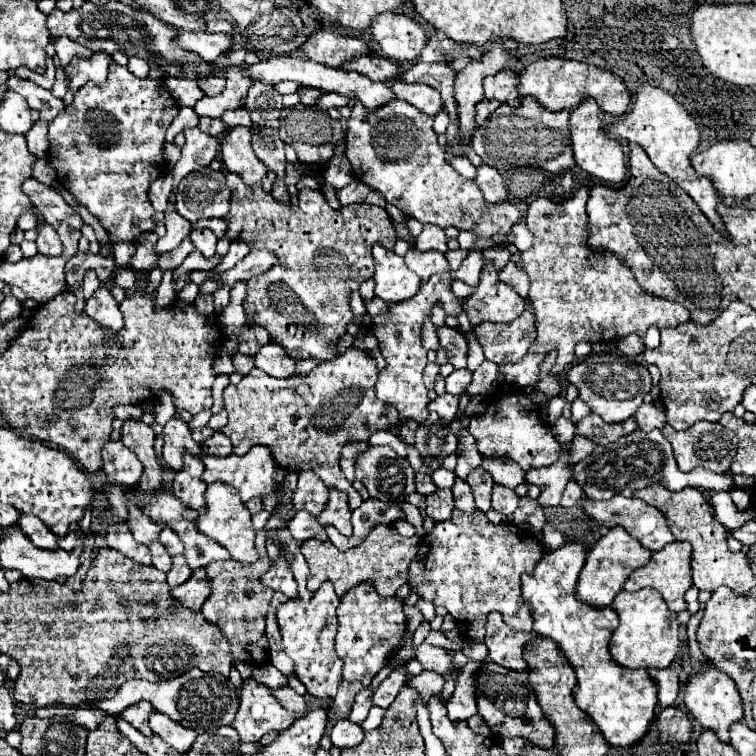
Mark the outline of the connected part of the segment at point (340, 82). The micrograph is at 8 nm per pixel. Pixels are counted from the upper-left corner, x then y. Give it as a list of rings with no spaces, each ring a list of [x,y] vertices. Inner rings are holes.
[[[285,55],[285,57],[277,57],[277,59],[271,59],[271,61],[261,61],[257,65],[251,65],[247,67],[249,75],[253,79],[259,79],[263,81],[265,85],[273,85],[273,83],[279,83],[279,81],[295,81],[297,85],[311,85],[311,87],[319,87],[323,89],[325,93],[339,93],[339,95],[345,95],[349,99],[357,99],[361,101],[369,111],[377,109],[379,105],[385,105],[389,103],[391,99],[395,99],[395,95],[391,93],[391,89],[385,85],[385,83],[377,83],[377,81],[369,81],[369,77],[365,75],[359,75],[359,73],[345,73],[341,69],[333,69],[333,67],[325,67],[321,63],[315,63],[311,59],[301,59],[301,55]]]

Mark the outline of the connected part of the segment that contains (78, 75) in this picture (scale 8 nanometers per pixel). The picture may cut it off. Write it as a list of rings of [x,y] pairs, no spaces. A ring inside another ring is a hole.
[[[95,51],[89,59],[81,59],[75,57],[67,67],[65,73],[71,79],[71,89],[77,91],[79,87],[83,87],[87,81],[93,81],[95,85],[105,83],[107,77],[107,69],[111,65],[111,55],[105,51]]]

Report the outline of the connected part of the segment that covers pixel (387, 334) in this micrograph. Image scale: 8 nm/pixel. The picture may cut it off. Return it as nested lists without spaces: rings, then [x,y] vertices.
[[[431,275],[425,285],[421,285],[419,293],[411,297],[409,301],[401,301],[401,305],[391,305],[391,311],[387,315],[377,315],[371,317],[369,327],[373,335],[379,339],[379,349],[381,355],[387,361],[387,369],[379,371],[379,379],[375,385],[375,393],[381,401],[393,405],[399,411],[399,419],[415,419],[423,423],[429,415],[427,403],[427,387],[423,383],[423,367],[427,365],[427,351],[421,345],[421,325],[423,319],[431,315],[433,303],[443,303],[447,315],[459,315],[463,309],[463,299],[453,295],[451,289],[453,281],[447,279],[445,275]]]

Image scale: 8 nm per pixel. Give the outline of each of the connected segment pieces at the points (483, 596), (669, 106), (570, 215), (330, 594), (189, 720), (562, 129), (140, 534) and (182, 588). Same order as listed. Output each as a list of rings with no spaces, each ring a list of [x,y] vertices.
[[[453,509],[449,521],[435,523],[423,537],[421,549],[409,565],[411,595],[403,603],[411,607],[417,599],[425,599],[445,607],[459,629],[475,641],[483,641],[485,621],[491,611],[499,611],[513,629],[531,633],[533,619],[529,605],[523,605],[521,599],[521,575],[533,573],[541,557],[543,547],[535,537],[519,533],[513,525],[493,525],[479,509],[473,513]]]
[[[643,83],[633,93],[631,109],[625,115],[621,115],[617,119],[617,123],[607,125],[605,131],[611,137],[617,137],[617,139],[625,137],[629,143],[643,145],[643,149],[647,151],[647,155],[655,163],[655,167],[659,171],[663,171],[667,177],[671,177],[687,195],[691,195],[693,201],[697,203],[697,207],[717,227],[717,231],[725,233],[721,217],[715,213],[715,205],[719,201],[719,195],[717,195],[713,183],[707,177],[699,177],[693,171],[691,161],[689,161],[691,153],[695,153],[695,149],[699,145],[699,139],[701,139],[699,129],[697,129],[693,117],[687,115],[687,111],[683,109],[683,105],[679,101],[675,101],[673,95],[669,95],[667,91],[663,91],[661,87],[653,87],[651,83]]]
[[[581,187],[565,203],[553,203],[547,197],[537,197],[527,207],[525,221],[533,231],[535,241],[531,249],[521,253],[517,265],[531,281],[529,299],[537,319],[537,339],[521,361],[499,367],[501,383],[521,387],[533,385],[539,375],[539,363],[551,349],[557,349],[559,353],[553,373],[561,373],[575,359],[573,349],[579,341],[615,341],[631,333],[643,339],[649,327],[667,329],[691,319],[683,305],[643,291],[623,261],[617,261],[611,253],[589,249],[589,219],[585,213],[587,201],[589,187]]]
[[[327,581],[325,585],[321,585],[313,593],[313,597],[309,601],[289,599],[289,601],[285,601],[277,607],[277,621],[279,621],[281,635],[283,635],[283,649],[295,661],[295,673],[297,673],[299,681],[315,697],[335,697],[339,681],[341,681],[343,661],[335,653],[335,633],[337,633],[337,615],[335,615],[335,611],[337,611],[337,605],[339,605],[339,597],[333,591],[333,585],[329,585],[329,581]]]
[[[197,667],[169,681],[149,683],[143,679],[131,679],[123,683],[111,699],[101,699],[95,705],[97,709],[103,709],[111,715],[119,715],[125,707],[135,705],[139,701],[149,701],[157,711],[169,715],[179,725],[185,725],[197,733],[209,733],[221,725],[231,725],[239,709],[237,689],[231,685],[231,681],[219,673],[203,673]]]
[[[521,97],[519,107],[501,105],[477,131],[471,145],[483,163],[503,171],[519,165],[545,167],[549,171],[563,171],[573,165],[573,151],[569,139],[569,113],[545,111],[533,97]]]
[[[129,501],[129,521],[127,521],[127,527],[131,529],[135,541],[139,541],[143,545],[149,545],[151,541],[155,541],[159,537],[159,531],[161,531],[161,527],[155,525],[149,517],[145,517],[131,501]]]
[[[205,567],[195,569],[193,575],[189,577],[189,581],[185,581],[179,587],[173,587],[171,595],[177,601],[181,601],[185,607],[189,607],[193,611],[201,611],[205,599],[209,597],[209,577],[205,573]]]

